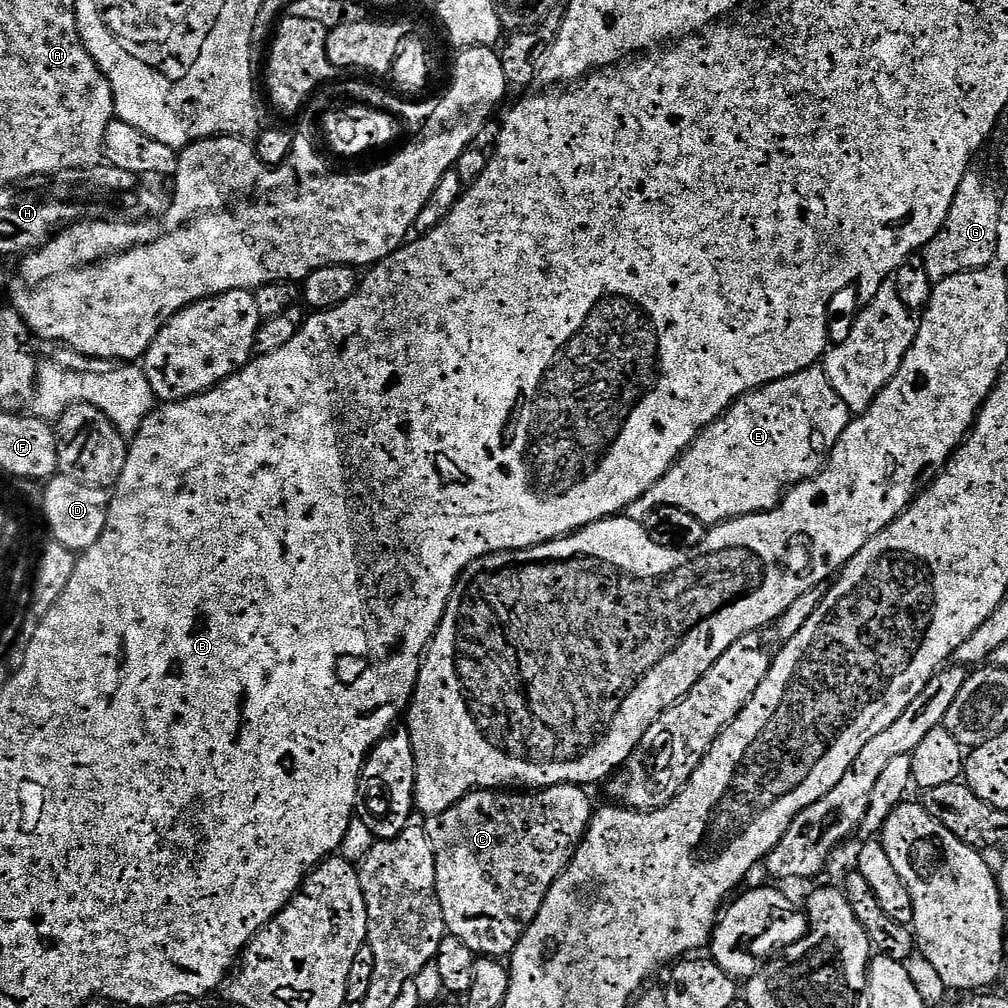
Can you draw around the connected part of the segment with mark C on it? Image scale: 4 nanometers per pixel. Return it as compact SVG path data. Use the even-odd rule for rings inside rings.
M559 784L553 788L541 788L536 791L528 790L477 790L467 792L462 799L454 802L450 810L442 810L442 814L429 816L426 820L426 831L430 842L434 846L436 855L436 893L438 902L442 906L442 918L447 935L458 938L470 946L470 950L480 956L494 956L497 958L511 957L513 950L518 946L522 934L534 922L538 910L542 910L544 895L554 886L556 879L564 872L564 867L572 861L572 855L576 847L584 839L584 831L592 821L594 804L588 801L588 796L583 787L579 784Z

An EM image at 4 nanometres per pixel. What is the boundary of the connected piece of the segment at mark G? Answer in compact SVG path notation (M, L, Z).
M970 170L964 175L962 186L958 186L958 194L954 194L954 202L950 202L950 214L946 214L946 222L942 226L942 230L938 230L938 234L934 234L934 238L922 250L926 262L926 274L930 274L933 282L945 280L954 274L987 268L996 259L1001 197L996 196L995 190L988 185L987 178L976 171Z

